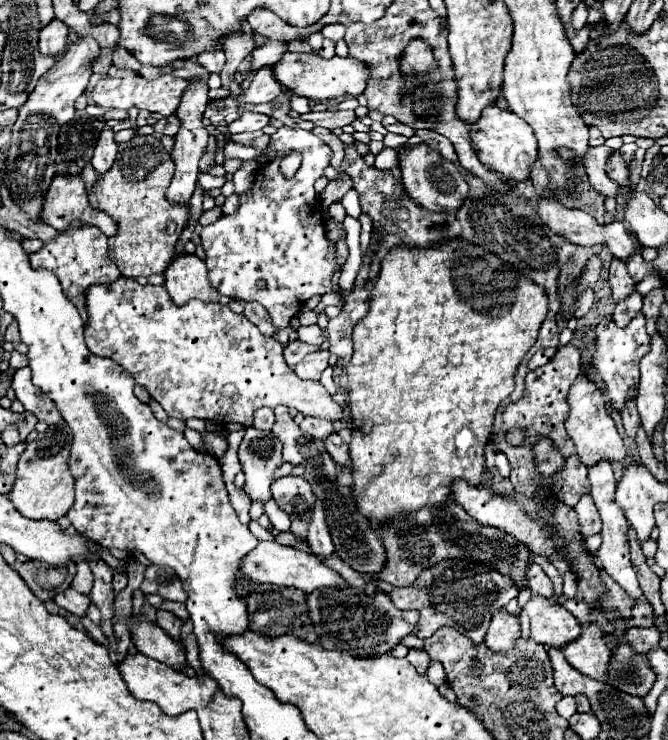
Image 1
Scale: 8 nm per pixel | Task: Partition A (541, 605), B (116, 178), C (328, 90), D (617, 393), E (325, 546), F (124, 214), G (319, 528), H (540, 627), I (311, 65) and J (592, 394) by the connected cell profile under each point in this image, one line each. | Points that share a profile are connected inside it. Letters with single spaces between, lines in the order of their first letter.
A H
B F
C I
D
E G
J

